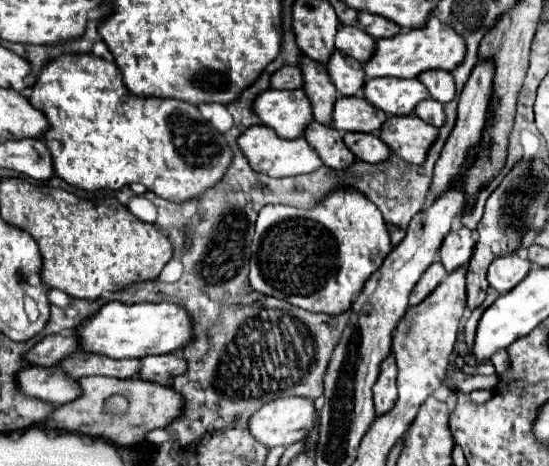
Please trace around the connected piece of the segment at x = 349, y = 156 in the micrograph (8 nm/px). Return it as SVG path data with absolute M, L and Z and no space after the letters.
M313 121L305 129L303 137L315 149L319 159L333 169L345 169L353 161L353 153L345 147L341 133L329 125Z

